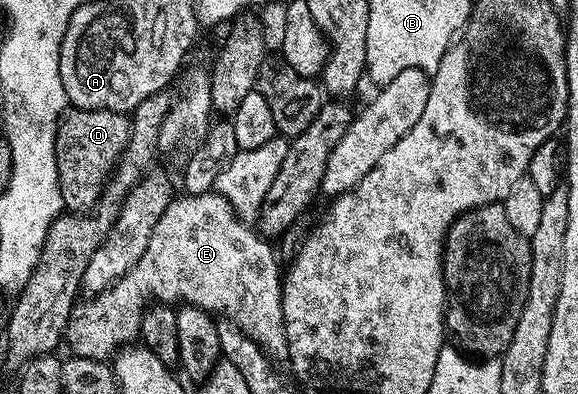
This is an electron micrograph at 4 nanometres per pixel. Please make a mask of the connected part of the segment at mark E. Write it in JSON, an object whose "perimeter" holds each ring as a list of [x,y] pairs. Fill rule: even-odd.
{"perimeter":[[[217,193],[203,195],[180,194],[168,204],[149,237],[149,247],[137,261],[111,287],[99,294],[92,294],[88,303],[76,306],[67,325],[66,342],[71,342],[72,352],[90,359],[110,360],[117,349],[134,344],[139,339],[143,313],[154,301],[168,305],[200,307],[202,311],[219,317],[224,311],[226,318],[240,327],[273,361],[287,359],[287,334],[283,324],[283,284],[281,267],[275,260],[275,251],[268,240],[254,226],[248,225]]]}

